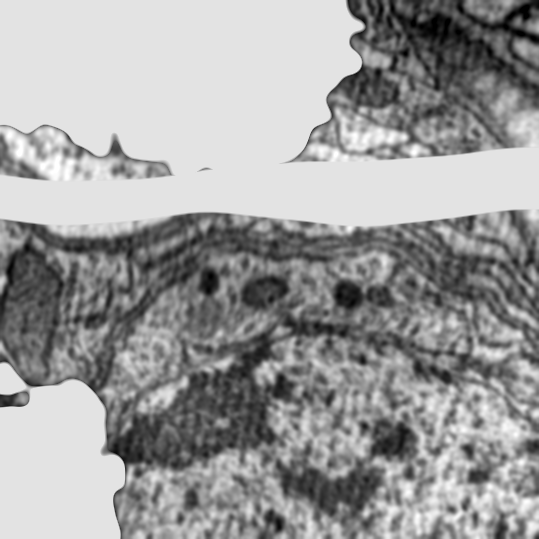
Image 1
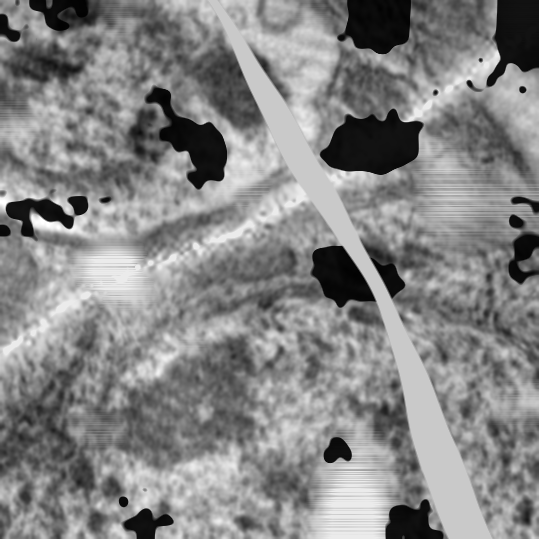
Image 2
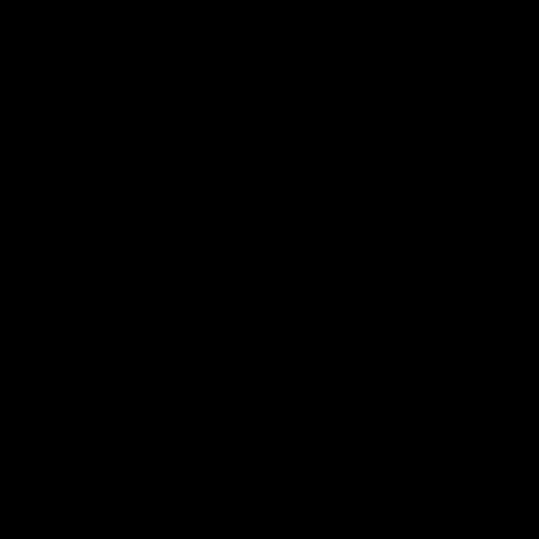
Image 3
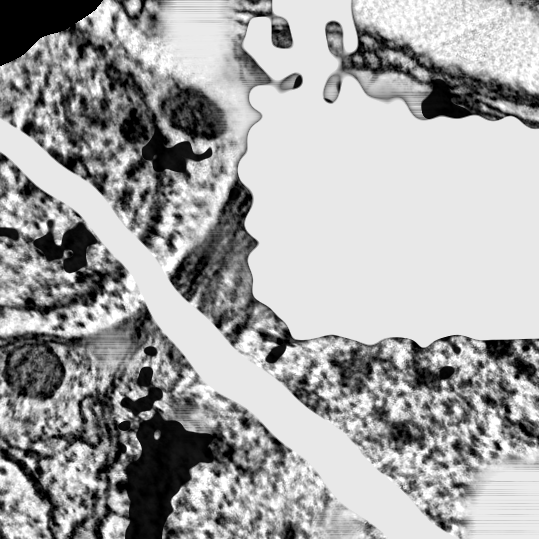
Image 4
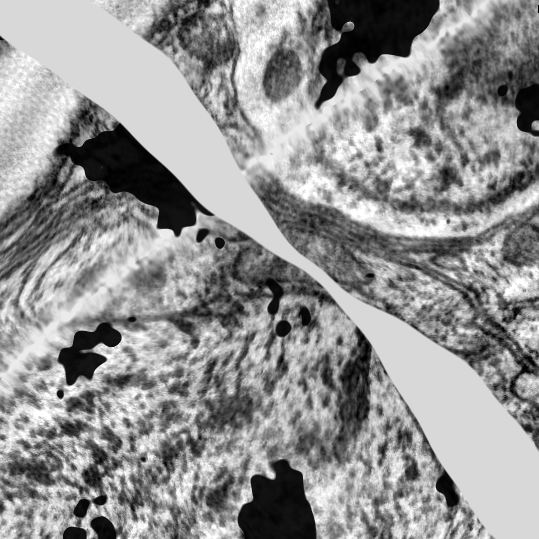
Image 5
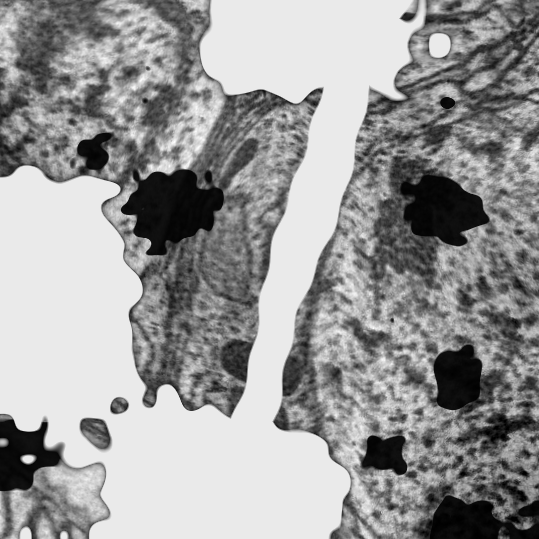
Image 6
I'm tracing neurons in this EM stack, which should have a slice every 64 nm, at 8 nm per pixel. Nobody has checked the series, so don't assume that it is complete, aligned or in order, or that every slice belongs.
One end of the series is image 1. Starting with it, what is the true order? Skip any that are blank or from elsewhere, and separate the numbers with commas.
1, 2, 6, 4, 5

